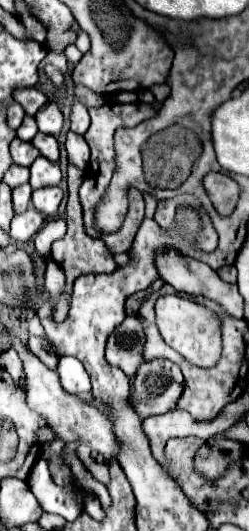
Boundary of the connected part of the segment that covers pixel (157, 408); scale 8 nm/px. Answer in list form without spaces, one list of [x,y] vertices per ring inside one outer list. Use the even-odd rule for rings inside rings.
[[[153,359],[139,367],[129,403],[139,419],[147,419],[151,415],[163,415],[171,411],[181,391],[181,367],[169,359]]]

